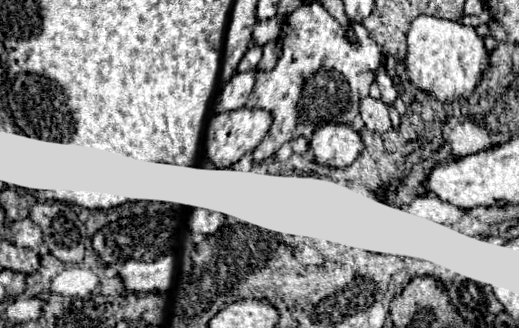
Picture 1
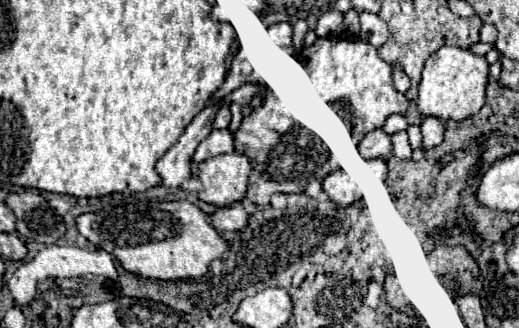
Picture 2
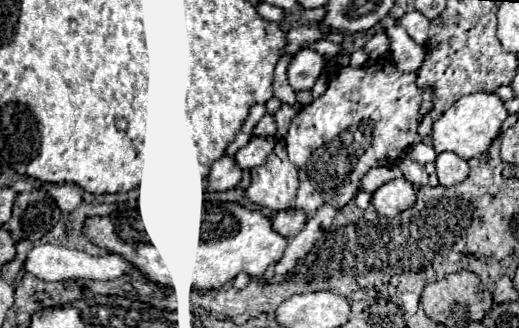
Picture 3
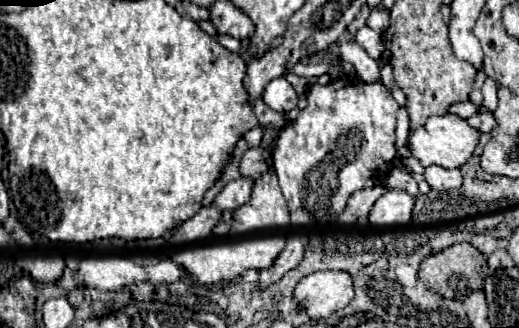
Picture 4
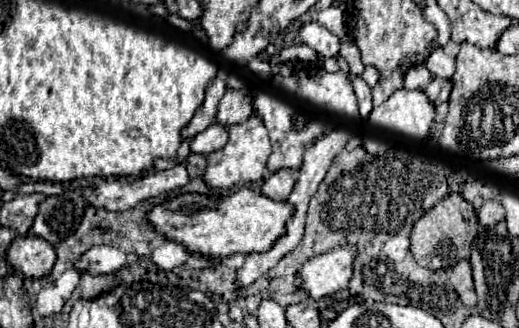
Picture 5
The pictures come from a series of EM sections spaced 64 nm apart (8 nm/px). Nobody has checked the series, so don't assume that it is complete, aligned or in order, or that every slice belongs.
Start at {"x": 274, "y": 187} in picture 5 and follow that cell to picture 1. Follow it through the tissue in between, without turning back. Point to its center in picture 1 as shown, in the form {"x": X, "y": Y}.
{"x": 205, "y": 221}

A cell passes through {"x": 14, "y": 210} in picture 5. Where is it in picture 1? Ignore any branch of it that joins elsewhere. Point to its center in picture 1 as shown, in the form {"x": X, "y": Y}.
{"x": 27, "y": 234}

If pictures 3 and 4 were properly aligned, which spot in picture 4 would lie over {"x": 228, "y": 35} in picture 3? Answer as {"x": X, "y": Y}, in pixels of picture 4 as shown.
{"x": 202, "y": 75}

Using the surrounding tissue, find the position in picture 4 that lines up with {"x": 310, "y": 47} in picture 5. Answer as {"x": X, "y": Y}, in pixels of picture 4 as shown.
{"x": 347, "y": 62}

